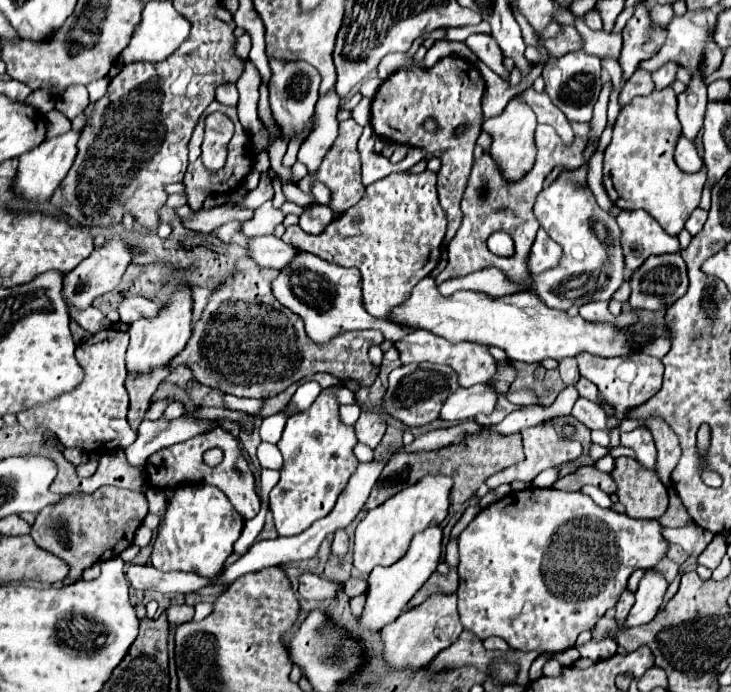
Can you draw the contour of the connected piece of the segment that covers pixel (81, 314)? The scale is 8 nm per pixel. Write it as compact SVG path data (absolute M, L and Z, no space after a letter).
M68 306L68 314L70 314L70 318L72 318L74 322L78 322L78 324L80 324L86 332L90 332L90 334L96 334L96 332L100 332L100 330L110 328L110 320L108 320L100 310L96 310L94 306L90 306L90 308L86 308L86 310L76 310L76 308Z

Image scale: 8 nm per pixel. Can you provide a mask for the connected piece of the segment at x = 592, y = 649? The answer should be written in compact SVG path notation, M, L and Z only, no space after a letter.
M604 638L600 642L590 640L584 646L574 646L574 648L580 652L580 658L590 658L594 662L604 660L604 658L610 658L610 656L616 654L616 642L610 640L610 638Z

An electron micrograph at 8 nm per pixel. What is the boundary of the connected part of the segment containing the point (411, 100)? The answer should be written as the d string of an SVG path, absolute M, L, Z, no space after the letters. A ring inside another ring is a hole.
M442 58L428 70L402 68L382 82L372 100L370 126L376 136L382 134L388 142L418 146L428 152L444 152L440 156L442 165L437 172L437 192L440 204L448 214L448 226L444 244L448 245L462 224L460 200L472 169L472 150L476 146L480 124L482 124L482 94L484 80L474 64L462 58ZM426 118L436 120L436 132L424 130ZM466 126L464 134L458 138L456 130Z

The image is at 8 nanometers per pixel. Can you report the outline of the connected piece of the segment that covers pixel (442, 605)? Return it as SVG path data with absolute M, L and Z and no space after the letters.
M456 592L430 594L420 606L402 612L392 624L382 628L382 640L384 640L384 648L386 648L384 658L394 670L402 670L402 668L416 670L416 668L428 664L438 652L452 646L462 630L464 628L458 620L458 612L456 612Z

